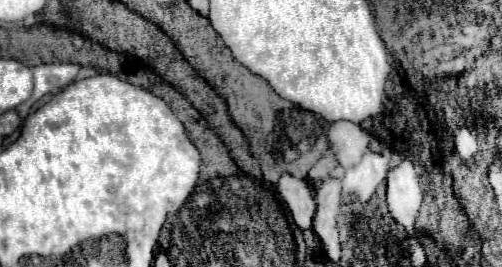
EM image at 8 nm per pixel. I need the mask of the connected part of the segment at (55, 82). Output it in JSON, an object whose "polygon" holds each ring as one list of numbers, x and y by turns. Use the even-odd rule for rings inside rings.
{"polygon":[[38,65,32,69,32,75,34,75,34,93,32,97,22,103,20,107,16,107,16,111,26,117,30,107,40,101,44,95,48,93,54,93,62,87,66,87,68,83,72,83,78,75,80,67,78,65]]}

